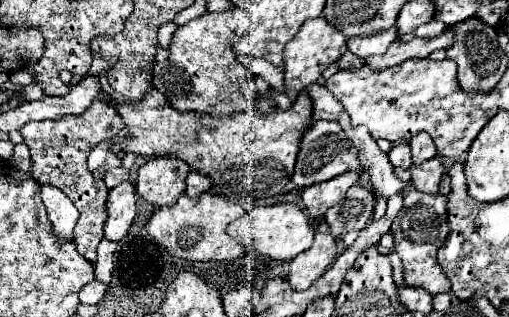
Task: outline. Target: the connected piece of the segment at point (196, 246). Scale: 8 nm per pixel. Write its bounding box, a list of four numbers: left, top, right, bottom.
[147,193,245,261]

